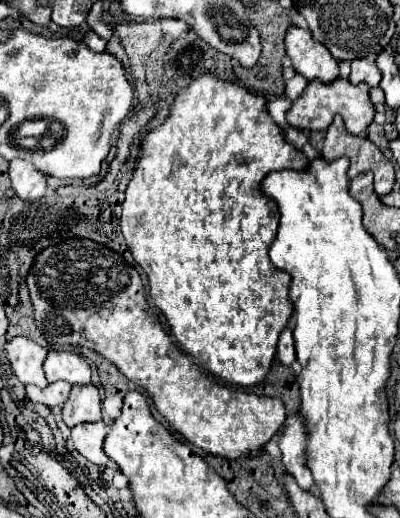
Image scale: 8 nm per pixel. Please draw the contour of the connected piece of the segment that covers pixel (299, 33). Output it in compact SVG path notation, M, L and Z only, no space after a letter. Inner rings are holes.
M291 27L287 31L287 37L285 37L285 47L287 47L287 55L289 55L295 71L299 75L303 75L307 81L317 79L317 81L323 81L323 83L333 83L339 77L339 61L329 53L329 49L323 43L313 41L309 29Z

